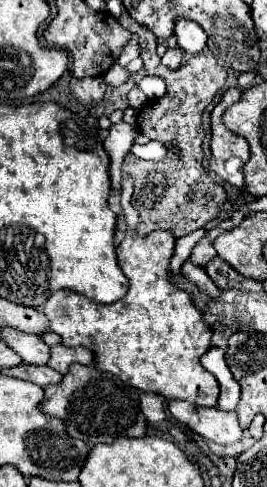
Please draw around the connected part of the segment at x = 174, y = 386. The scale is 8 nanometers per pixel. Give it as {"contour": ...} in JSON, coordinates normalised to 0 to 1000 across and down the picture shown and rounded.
{"contour":[[[479,470],[464,495],[434,511],[442,544],[487,573],[487,593],[472,610],[412,626],[322,622],[315,606],[262,593],[232,593],[187,606],[165,626],[165,647],[187,659],[187,676],[232,692],[232,704],[247,713],[307,708],[352,721],[360,749],[382,762],[442,770],[457,782],[524,803],[562,803],[614,811],[622,819],[682,819],[727,832],[794,836],[816,823],[824,791],[801,770],[772,762],[749,745],[749,733],[787,717],[794,676],[764,659],[764,643],[727,626],[712,606],[637,577],[637,532],[652,524],[652,503],[659,483],[644,474],[592,470],[554,483],[517,483],[502,470]]]}

